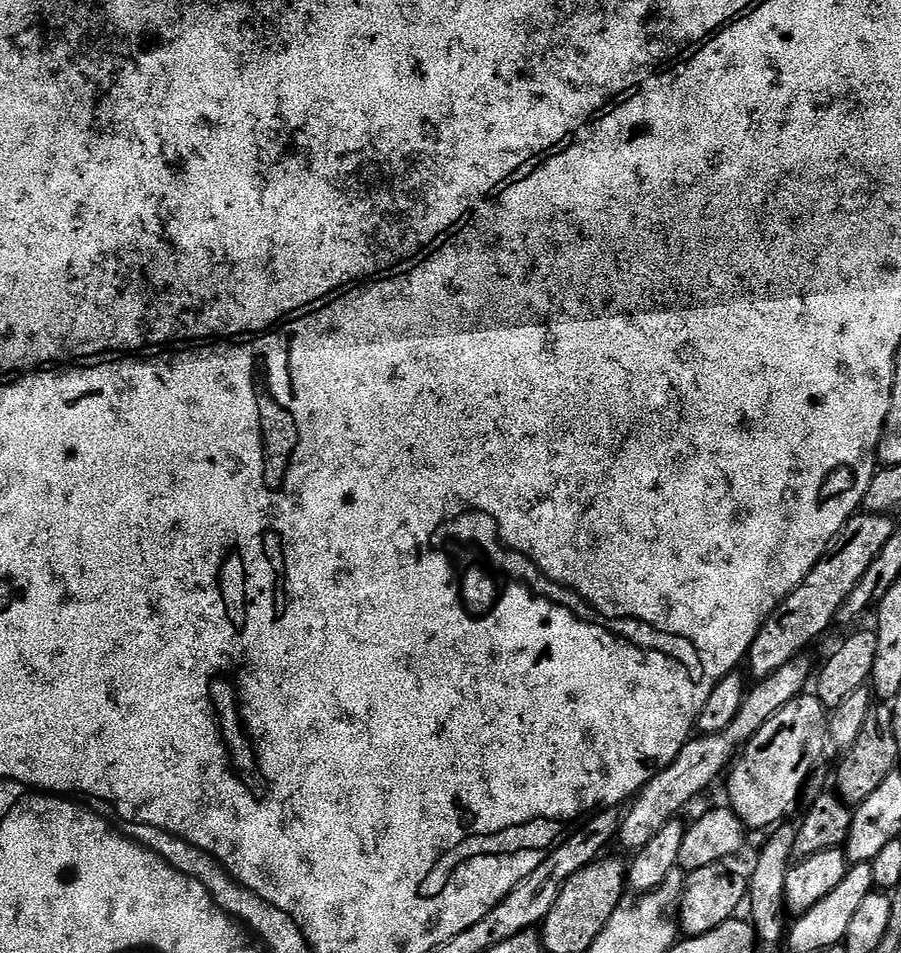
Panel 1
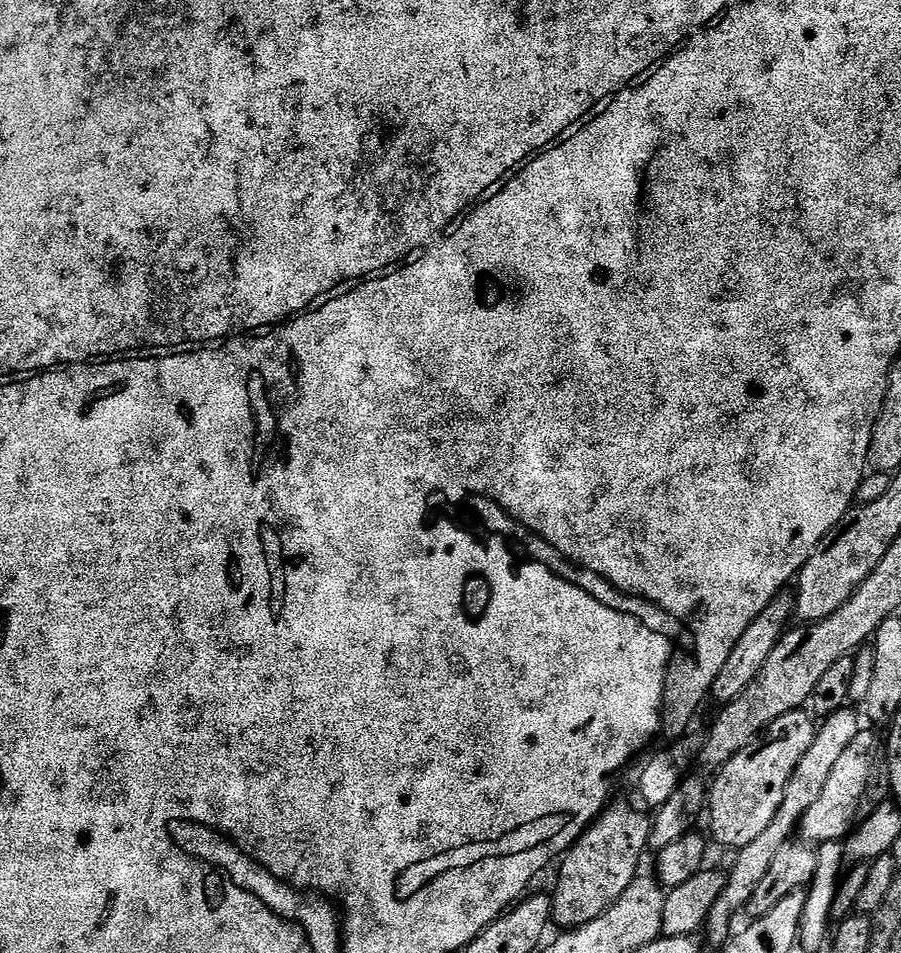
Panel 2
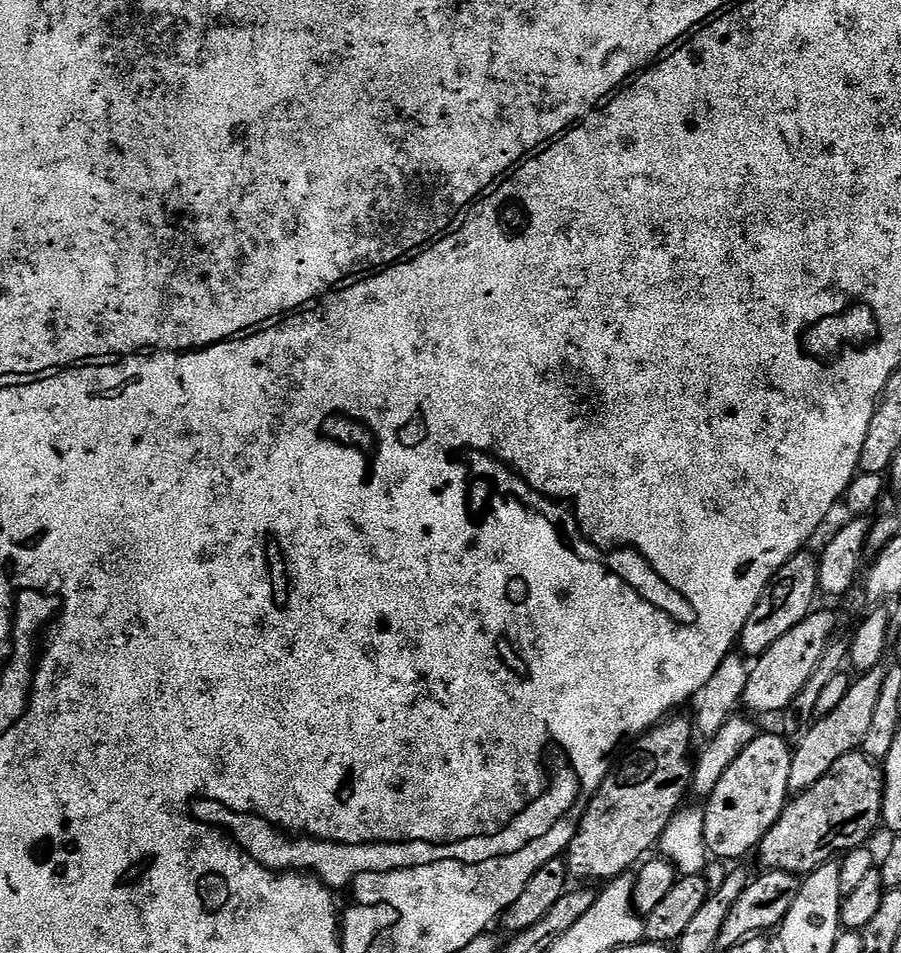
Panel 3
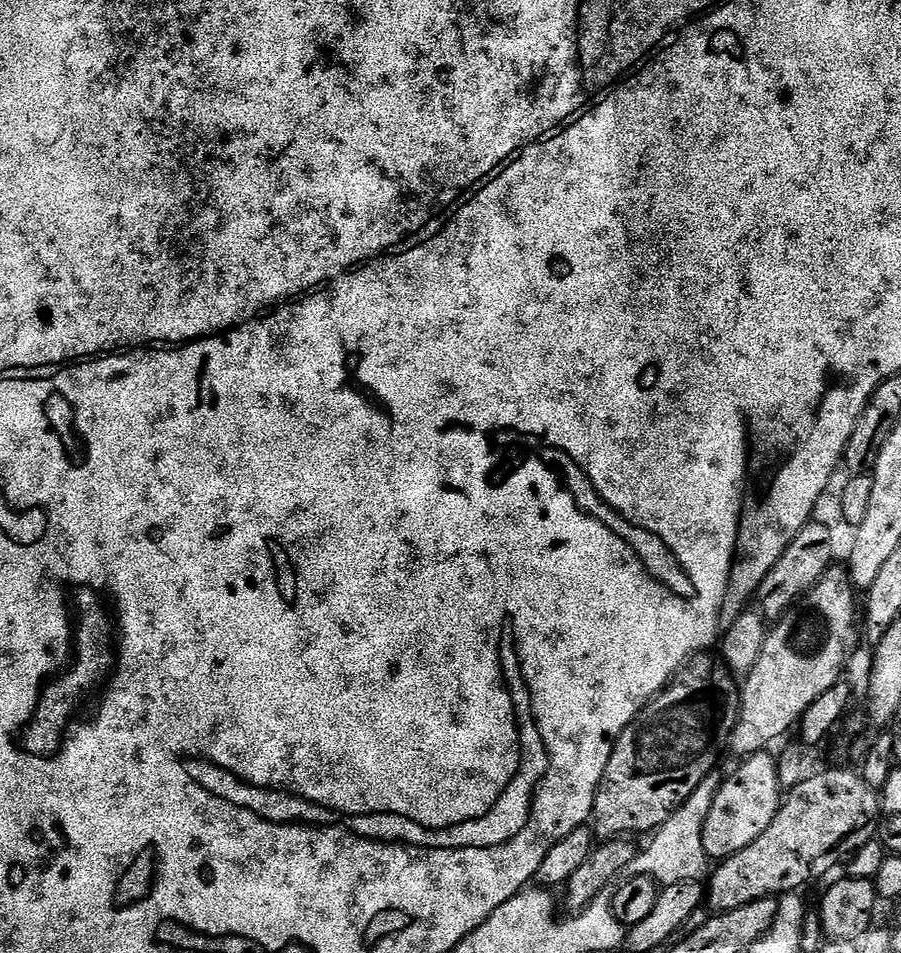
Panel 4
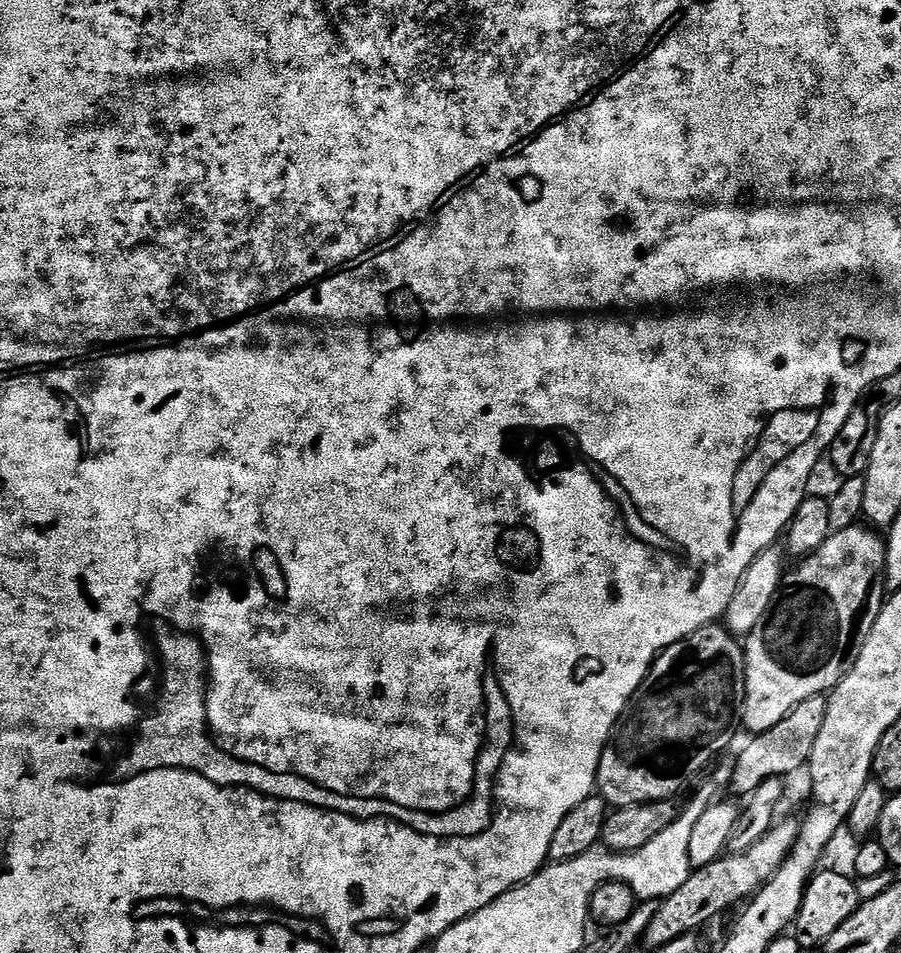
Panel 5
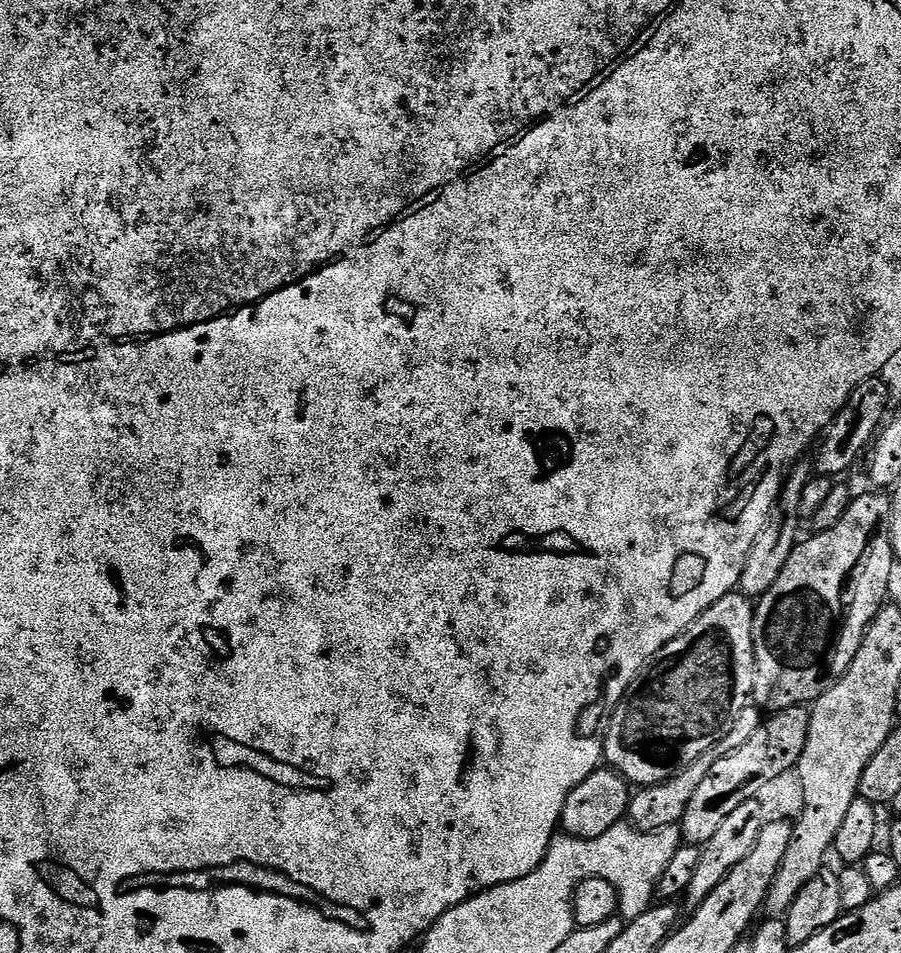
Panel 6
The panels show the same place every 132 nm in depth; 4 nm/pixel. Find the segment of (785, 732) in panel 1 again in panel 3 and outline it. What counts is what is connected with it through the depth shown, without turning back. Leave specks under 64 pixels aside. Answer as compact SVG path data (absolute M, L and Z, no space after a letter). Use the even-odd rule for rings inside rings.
M757 734L718 778L718 786L714 786L703 805L704 837L715 859L717 856L720 860L740 860L747 852L759 849L761 838L774 826L790 799L791 761L792 748L783 735Z

